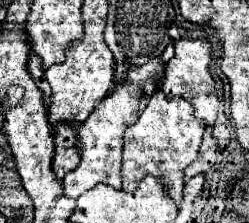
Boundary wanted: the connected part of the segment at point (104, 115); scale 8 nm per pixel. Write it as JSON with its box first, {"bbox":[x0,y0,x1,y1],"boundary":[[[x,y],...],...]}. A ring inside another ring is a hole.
{"bbox":[64,58,164,198],"boundary":[[[152,58],[150,62],[146,62],[144,66],[130,66],[128,70],[128,78],[122,86],[116,86],[96,108],[94,112],[88,116],[88,120],[84,124],[80,124],[78,132],[80,132],[80,164],[76,170],[72,170],[70,174],[64,176],[64,194],[68,198],[78,198],[84,192],[88,192],[90,188],[94,188],[96,184],[110,184],[114,188],[120,188],[120,146],[122,146],[122,136],[124,130],[136,122],[138,114],[144,110],[144,106],[148,104],[150,96],[156,92],[158,88],[158,80],[160,80],[160,72],[162,72],[164,64],[160,62],[160,58]]]}

